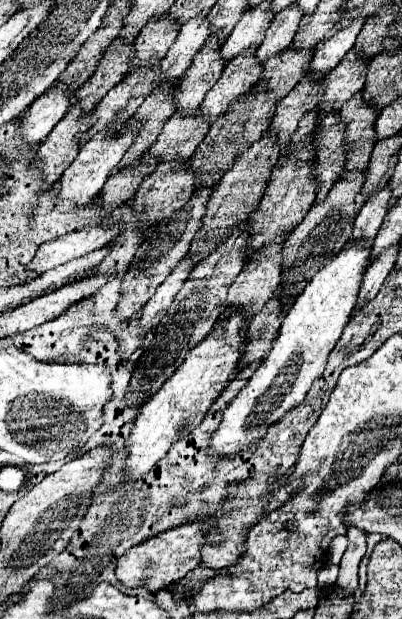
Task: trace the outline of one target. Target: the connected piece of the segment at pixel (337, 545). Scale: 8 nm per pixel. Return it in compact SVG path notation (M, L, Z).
M336 536L336 538L332 540L328 552L330 552L330 558L332 558L334 564L340 562L340 558L342 558L342 554L344 554L344 550L346 550L346 544L348 544L346 536Z

